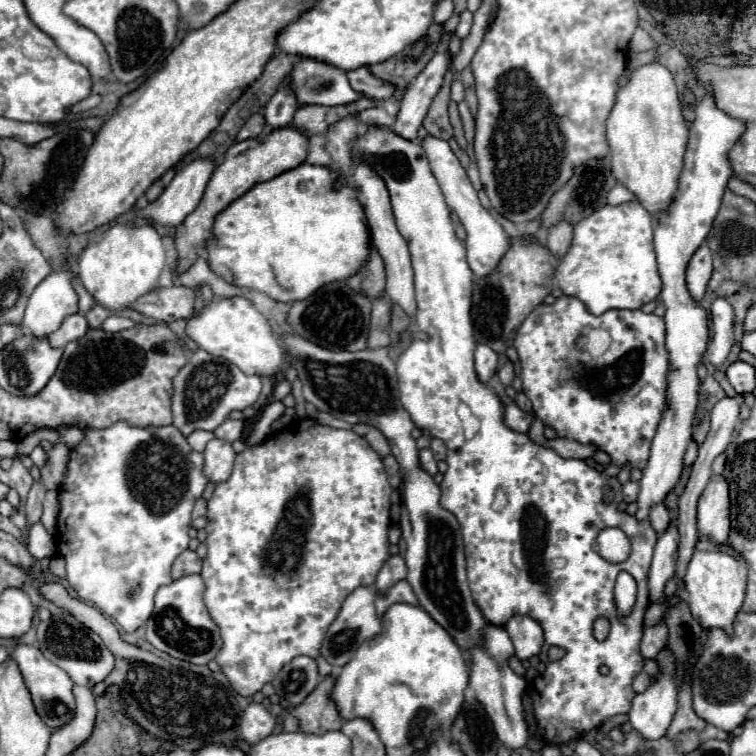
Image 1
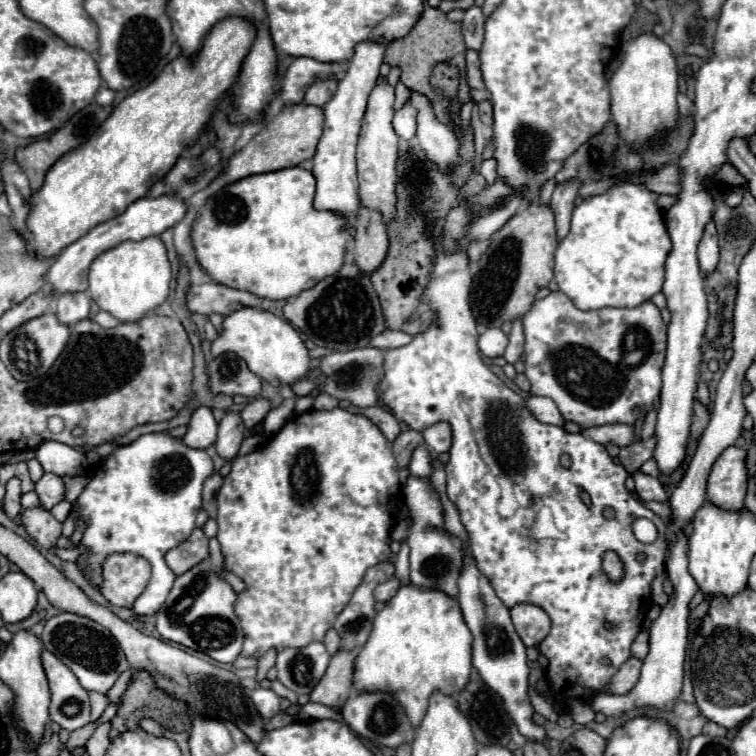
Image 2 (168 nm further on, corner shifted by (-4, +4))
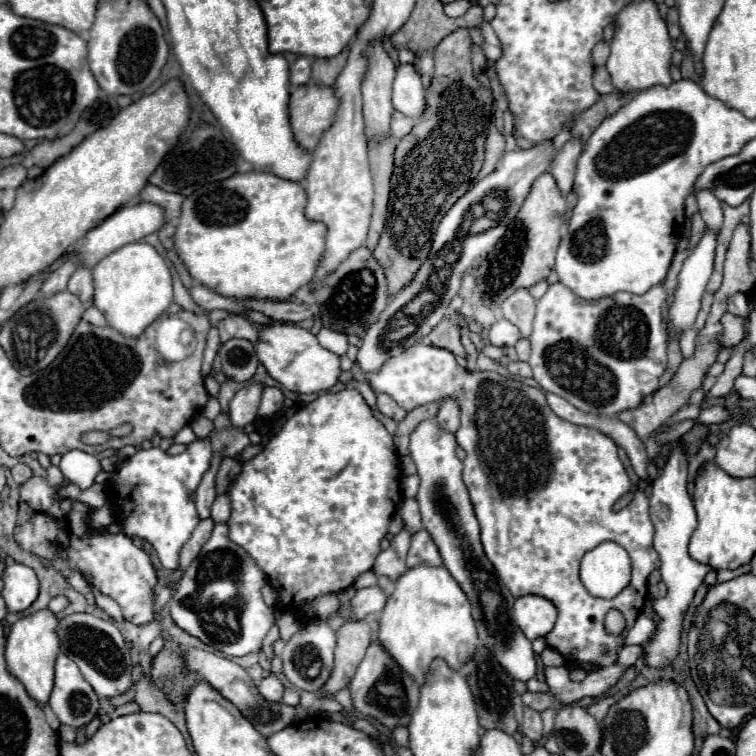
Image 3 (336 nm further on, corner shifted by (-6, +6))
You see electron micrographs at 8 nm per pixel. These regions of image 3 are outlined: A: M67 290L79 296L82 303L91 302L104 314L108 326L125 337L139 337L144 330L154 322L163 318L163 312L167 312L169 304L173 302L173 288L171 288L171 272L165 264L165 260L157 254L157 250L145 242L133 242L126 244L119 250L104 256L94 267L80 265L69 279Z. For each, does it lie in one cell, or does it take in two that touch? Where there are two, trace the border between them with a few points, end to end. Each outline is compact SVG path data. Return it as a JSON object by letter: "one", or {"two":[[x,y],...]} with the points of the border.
{"A":{"two":[[92,267],[93,294],[91,301]]}}

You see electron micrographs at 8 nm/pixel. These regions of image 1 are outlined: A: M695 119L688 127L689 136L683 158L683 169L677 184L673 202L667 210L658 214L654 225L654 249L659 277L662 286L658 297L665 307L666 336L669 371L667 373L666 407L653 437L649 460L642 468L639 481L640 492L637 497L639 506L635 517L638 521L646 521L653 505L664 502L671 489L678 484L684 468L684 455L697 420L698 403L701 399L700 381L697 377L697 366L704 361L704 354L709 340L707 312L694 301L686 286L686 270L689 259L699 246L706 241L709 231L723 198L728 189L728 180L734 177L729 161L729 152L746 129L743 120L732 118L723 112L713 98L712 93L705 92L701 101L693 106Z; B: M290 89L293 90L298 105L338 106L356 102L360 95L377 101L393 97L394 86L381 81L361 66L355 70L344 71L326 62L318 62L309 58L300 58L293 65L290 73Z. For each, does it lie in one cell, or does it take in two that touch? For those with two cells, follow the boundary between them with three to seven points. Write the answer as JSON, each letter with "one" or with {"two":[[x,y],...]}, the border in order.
{"A":"one","B":{"two":[[346,71],[345,75],[348,83],[360,94]]}}

